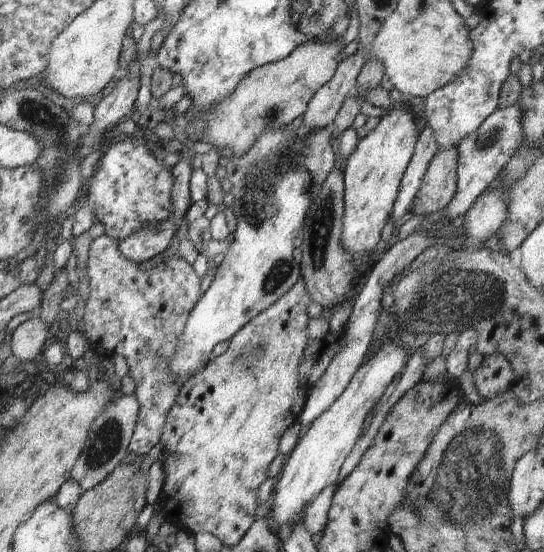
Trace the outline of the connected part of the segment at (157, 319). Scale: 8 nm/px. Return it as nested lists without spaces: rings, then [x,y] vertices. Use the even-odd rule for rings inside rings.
[[[101,235],[90,243],[87,261],[89,278],[89,296],[85,301],[84,319],[80,321],[81,333],[88,340],[89,350],[99,359],[126,358],[129,376],[136,383],[133,394],[139,402],[138,420],[135,424],[129,452],[138,456],[146,455],[161,442],[162,429],[170,409],[178,398],[181,386],[187,381],[173,377],[170,363],[179,345],[180,335],[192,309],[196,306],[200,294],[201,279],[192,269],[191,264],[179,255],[166,256],[156,267],[141,270],[141,263],[125,259],[120,252],[118,240],[108,235]]]

